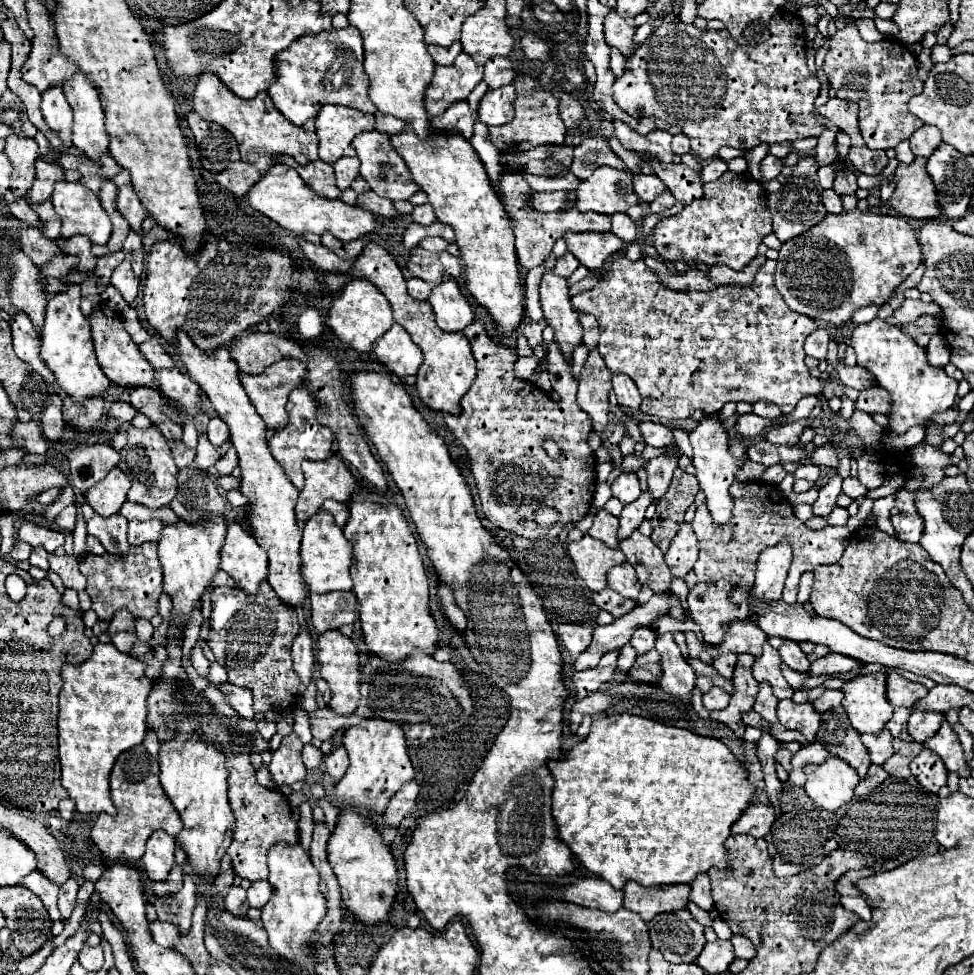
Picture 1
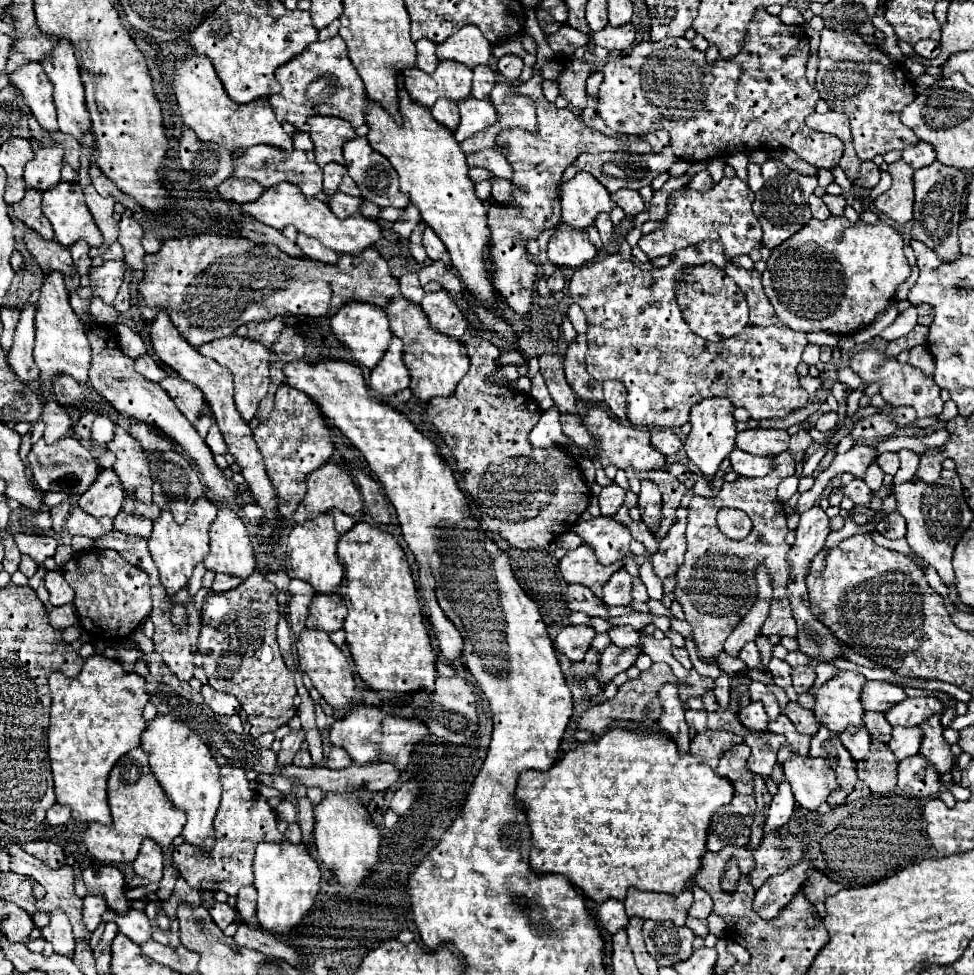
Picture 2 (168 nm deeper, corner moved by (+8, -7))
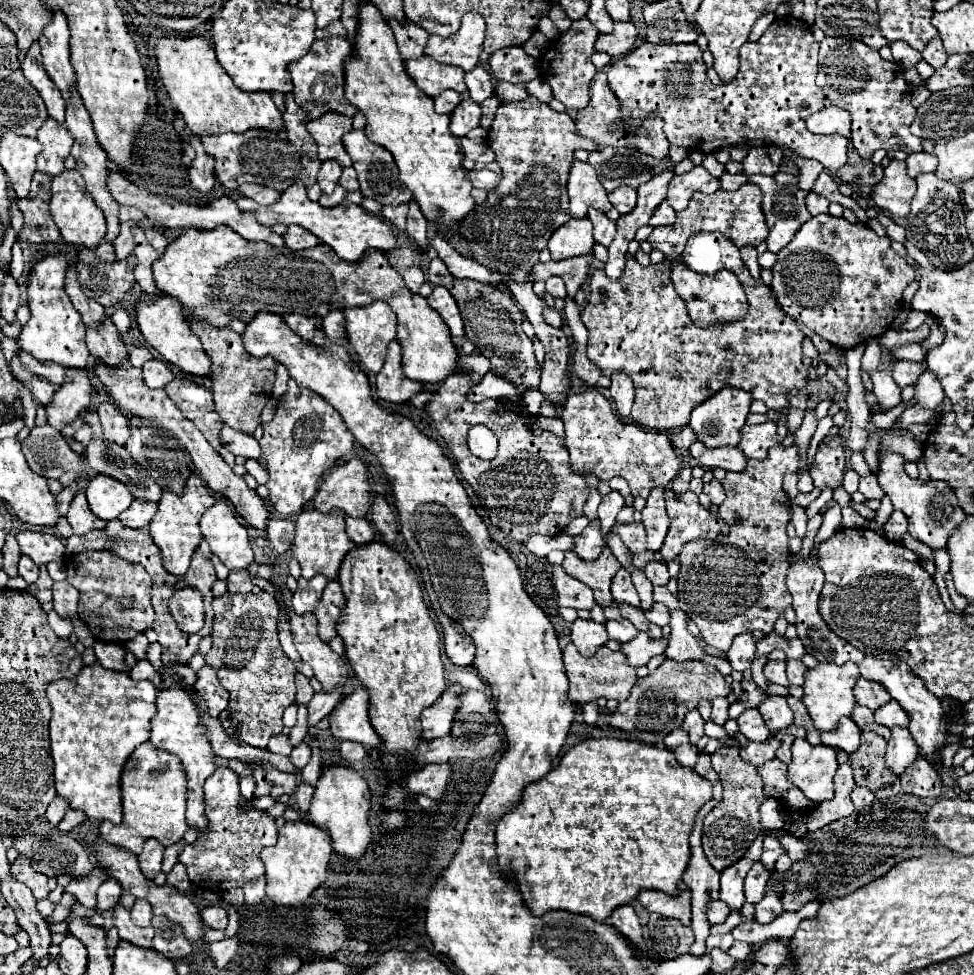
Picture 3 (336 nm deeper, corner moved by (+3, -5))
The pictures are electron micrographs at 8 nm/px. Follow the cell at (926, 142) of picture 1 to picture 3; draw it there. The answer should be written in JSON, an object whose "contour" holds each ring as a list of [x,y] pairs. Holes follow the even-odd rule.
{"contour":[[[917,152],[917,154],[909,154],[909,158],[907,158],[907,174],[911,178],[917,178],[919,174],[933,172],[935,168],[937,168],[937,160],[933,154]]]}

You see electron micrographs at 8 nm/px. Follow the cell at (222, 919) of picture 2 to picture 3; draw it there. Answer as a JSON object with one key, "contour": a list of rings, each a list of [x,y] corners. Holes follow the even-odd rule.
{"contour":[[[207,906],[205,910],[201,910],[201,918],[203,924],[209,928],[223,930],[227,926],[227,910],[221,906]]]}

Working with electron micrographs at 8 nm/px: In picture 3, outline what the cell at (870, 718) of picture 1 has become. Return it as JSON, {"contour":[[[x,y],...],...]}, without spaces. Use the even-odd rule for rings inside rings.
{"contour":[[[823,662],[823,664],[817,664],[815,668],[807,670],[805,684],[803,684],[803,692],[805,692],[803,704],[807,706],[809,716],[817,730],[833,730],[841,716],[851,716],[851,710],[857,704],[853,698],[853,686],[855,686],[857,678],[859,678],[859,668],[853,662],[847,662],[843,666]]]}

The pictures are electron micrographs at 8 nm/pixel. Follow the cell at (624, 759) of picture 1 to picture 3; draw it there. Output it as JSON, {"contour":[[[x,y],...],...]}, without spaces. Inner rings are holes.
{"contour":[[[595,738],[595,740],[579,742],[561,758],[557,768],[553,768],[543,780],[529,784],[523,790],[521,804],[499,820],[497,830],[495,830],[495,842],[497,842],[497,858],[499,858],[503,878],[511,880],[519,888],[525,906],[535,916],[541,916],[549,910],[567,910],[567,912],[575,912],[575,914],[585,914],[585,916],[593,918],[595,922],[605,922],[615,908],[631,904],[637,898],[637,894],[643,890],[661,890],[665,894],[675,896],[681,892],[679,880],[681,880],[681,876],[687,868],[689,856],[691,856],[689,834],[693,830],[695,814],[707,800],[711,800],[711,796],[713,796],[713,784],[707,782],[705,778],[701,778],[695,770],[679,766],[675,762],[673,752],[667,748],[649,746],[649,744],[633,742],[633,740],[617,740],[617,738]]]}

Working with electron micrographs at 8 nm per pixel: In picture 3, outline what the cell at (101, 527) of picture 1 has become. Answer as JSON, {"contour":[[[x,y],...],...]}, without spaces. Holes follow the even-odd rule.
{"contour":[[[81,488],[71,506],[69,506],[69,512],[67,512],[67,520],[73,528],[73,534],[87,534],[91,530],[97,530],[97,528],[103,528],[107,522],[99,520],[87,506],[87,500],[85,500],[85,490]]]}

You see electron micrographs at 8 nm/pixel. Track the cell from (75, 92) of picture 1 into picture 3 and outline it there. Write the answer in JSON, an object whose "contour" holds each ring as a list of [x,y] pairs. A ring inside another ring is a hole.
{"contour":[[[61,10],[53,12],[51,22],[43,30],[43,38],[39,38],[39,46],[45,72],[57,84],[65,100],[69,100],[69,86],[75,84],[75,70],[69,58],[69,26]]]}

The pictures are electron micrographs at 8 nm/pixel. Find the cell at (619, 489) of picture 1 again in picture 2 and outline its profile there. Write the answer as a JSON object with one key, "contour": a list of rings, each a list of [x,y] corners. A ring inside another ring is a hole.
{"contour":[[[610,484],[610,486],[602,488],[602,492],[598,496],[602,516],[612,516],[618,510],[618,506],[624,504],[624,494],[626,494],[626,490],[620,488],[618,484]]]}

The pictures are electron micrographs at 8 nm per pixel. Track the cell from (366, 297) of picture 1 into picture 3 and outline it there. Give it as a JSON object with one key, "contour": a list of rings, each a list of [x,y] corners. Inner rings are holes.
{"contour":[[[375,300],[369,306],[345,308],[343,314],[347,318],[347,336],[349,336],[351,346],[355,348],[355,352],[357,352],[359,360],[365,364],[365,368],[369,368],[373,374],[377,374],[385,362],[387,344],[391,340],[395,340],[395,326],[397,326],[395,312],[383,300]]]}

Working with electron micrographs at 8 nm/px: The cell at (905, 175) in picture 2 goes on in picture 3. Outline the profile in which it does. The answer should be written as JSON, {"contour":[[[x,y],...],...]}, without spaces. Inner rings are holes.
{"contour":[[[891,160],[891,164],[885,168],[883,180],[873,186],[871,198],[883,212],[895,218],[905,218],[909,214],[913,194],[915,180],[907,178],[905,162]]]}

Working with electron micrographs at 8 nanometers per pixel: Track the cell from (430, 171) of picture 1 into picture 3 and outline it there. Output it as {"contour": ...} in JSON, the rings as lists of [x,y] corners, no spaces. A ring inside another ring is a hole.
{"contour":[[[363,2],[363,6],[359,8],[359,34],[357,34],[357,38],[355,38],[353,52],[351,52],[351,56],[347,58],[347,62],[345,62],[345,98],[347,98],[357,110],[361,110],[361,112],[365,114],[365,118],[367,118],[367,124],[365,124],[365,132],[367,132],[367,136],[369,136],[375,144],[387,148],[387,150],[393,154],[393,158],[395,158],[395,162],[397,162],[397,166],[399,166],[401,182],[413,192],[413,198],[417,200],[417,204],[419,204],[421,212],[425,214],[425,218],[427,218],[429,222],[437,222],[437,224],[441,224],[441,228],[443,228],[443,232],[445,232],[447,238],[453,238],[453,236],[459,238],[459,234],[457,234],[459,222],[461,222],[461,220],[475,208],[475,202],[473,202],[473,196],[471,196],[471,188],[473,188],[473,186],[471,186],[469,174],[465,172],[465,168],[463,168],[463,172],[461,172],[461,164],[463,164],[463,158],[465,158],[465,156],[463,156],[459,138],[455,138],[455,136],[449,132],[449,116],[441,116],[441,114],[437,114],[437,112],[433,110],[433,98],[427,96],[423,90],[419,90],[419,88],[415,86],[415,82],[409,78],[409,74],[405,72],[405,62],[403,62],[403,58],[401,58],[401,54],[399,54],[399,50],[397,50],[397,42],[395,42],[393,30],[389,28],[387,20],[381,18],[379,10],[375,10],[375,6],[371,6],[369,2]]]}

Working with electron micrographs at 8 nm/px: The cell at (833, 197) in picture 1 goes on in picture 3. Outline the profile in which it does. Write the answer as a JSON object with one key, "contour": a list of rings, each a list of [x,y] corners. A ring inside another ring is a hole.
{"contour":[[[809,192],[807,198],[805,198],[805,204],[807,204],[807,210],[817,216],[817,214],[827,214],[827,208],[829,208],[829,200],[815,194],[815,192]]]}

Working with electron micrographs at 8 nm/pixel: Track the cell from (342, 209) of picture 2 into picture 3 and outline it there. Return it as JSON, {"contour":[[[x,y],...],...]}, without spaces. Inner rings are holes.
{"contour":[[[335,186],[333,194],[329,194],[329,196],[321,194],[317,202],[319,202],[321,206],[327,206],[327,208],[331,208],[331,206],[337,206],[337,204],[341,204],[341,202],[343,202],[343,198],[345,198],[345,194],[347,194],[347,192],[345,192],[341,186]]]}

